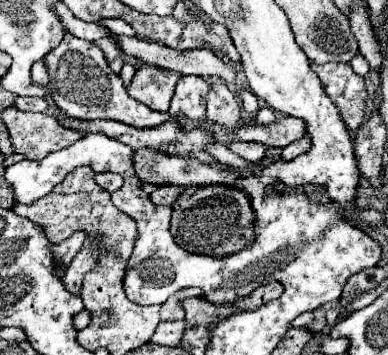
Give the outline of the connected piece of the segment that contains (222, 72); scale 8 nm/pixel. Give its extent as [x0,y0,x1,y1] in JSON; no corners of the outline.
[99,19,236,85]

